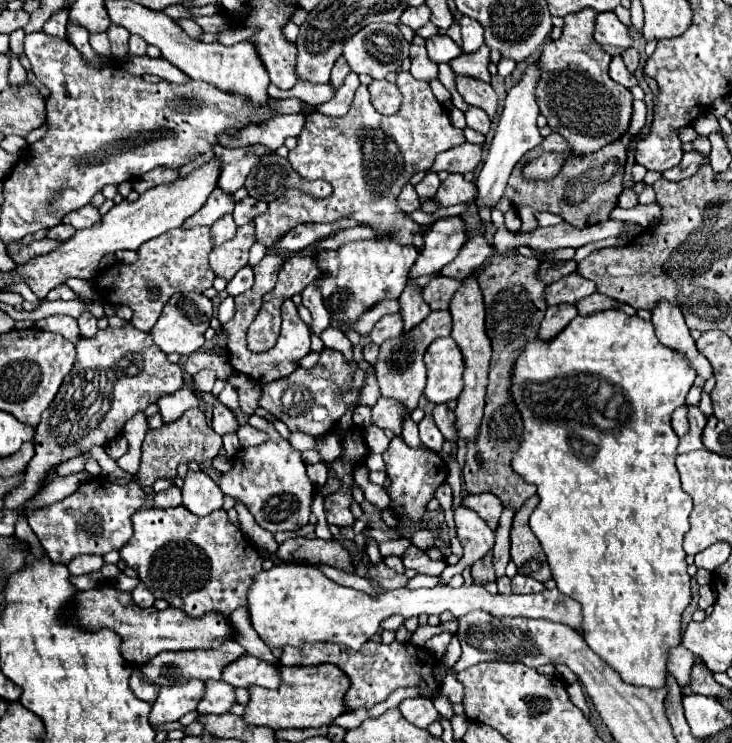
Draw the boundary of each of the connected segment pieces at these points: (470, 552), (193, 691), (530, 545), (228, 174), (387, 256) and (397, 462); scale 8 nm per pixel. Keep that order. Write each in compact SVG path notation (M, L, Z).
M459 504L455 510L455 528L457 528L457 538L463 544L463 562L471 566L475 560L485 556L493 544L493 530L481 520L471 508Z
M189 680L187 684L159 688L159 698L153 704L149 722L163 724L163 722L179 720L187 712L197 710L197 704L201 702L203 694L205 694L205 682L201 680Z
M531 496L513 518L513 530L511 530L511 560L517 564L517 570L521 576L535 578L539 582L545 582L551 578L549 564L543 556L543 548L535 534L529 528L529 514L539 504L539 496Z
M217 144L213 148L213 152L215 152L215 158L221 164L221 172L219 172L217 186L225 194L237 192L243 186L249 170L259 162L259 158L253 152L249 152L247 148L229 150L229 148L223 148L223 146Z
M361 240L349 242L339 250L323 250L315 256L319 268L331 276L319 280L319 288L333 320L355 322L371 310L377 302L397 298L407 282L407 274L417 260L419 250L415 246L391 244L391 240Z
M395 436L383 454L383 460L387 464L387 476L389 476L389 488L387 494L391 498L391 510L399 518L409 518L411 522L421 522L427 502L433 498L435 490L445 482L447 478L447 464L441 460L439 454L423 448L415 450L403 444L401 436Z

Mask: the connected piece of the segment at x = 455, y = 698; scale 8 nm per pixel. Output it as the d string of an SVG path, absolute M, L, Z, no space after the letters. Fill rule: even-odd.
M447 672L443 684L441 684L441 694L451 702L451 704L459 704L463 700L463 686L457 682L455 672Z

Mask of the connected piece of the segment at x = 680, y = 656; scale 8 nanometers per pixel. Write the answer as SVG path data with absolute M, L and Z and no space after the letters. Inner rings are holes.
M677 646L671 650L671 658L667 664L669 672L675 676L681 688L685 688L691 682L691 668L693 668L693 652L689 652L683 646Z

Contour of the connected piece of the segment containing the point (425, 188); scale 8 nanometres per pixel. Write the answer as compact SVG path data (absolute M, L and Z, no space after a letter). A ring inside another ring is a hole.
M427 172L425 178L419 184L415 184L415 192L419 194L421 200L429 200L429 198L435 196L439 184L441 184L441 180L437 178L437 174L435 172Z

